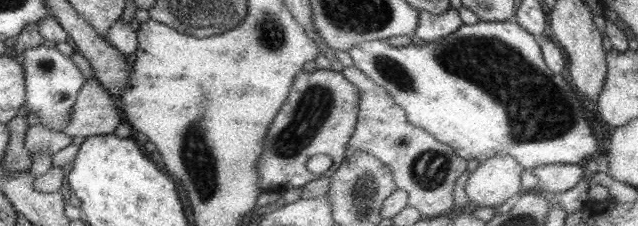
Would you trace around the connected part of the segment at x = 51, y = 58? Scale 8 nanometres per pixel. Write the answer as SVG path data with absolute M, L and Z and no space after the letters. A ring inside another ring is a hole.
M45 45L26 50L20 63L24 66L25 82L28 85L24 111L36 113L42 120L42 126L54 132L62 131L62 126L70 122L70 112L77 102L76 96L80 94L82 86L85 86L80 70L72 64L72 58L62 56L56 47L46 48Z

